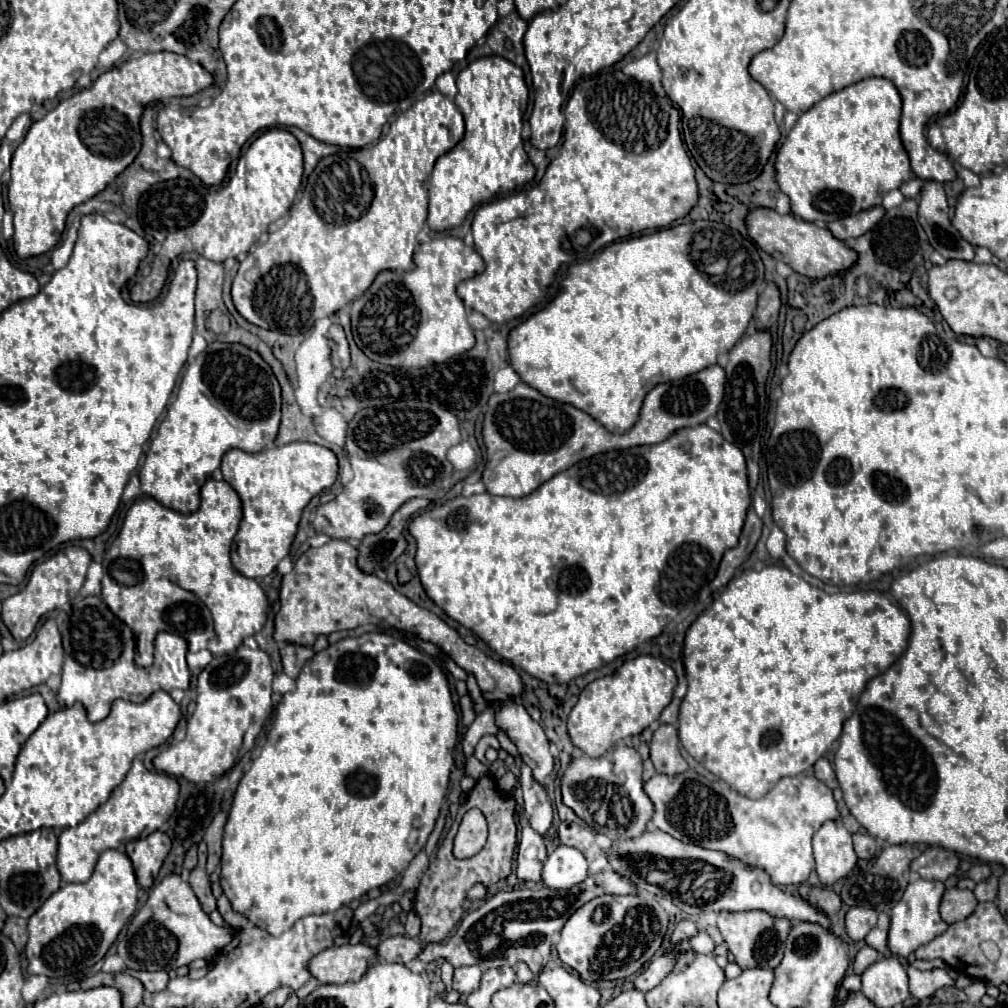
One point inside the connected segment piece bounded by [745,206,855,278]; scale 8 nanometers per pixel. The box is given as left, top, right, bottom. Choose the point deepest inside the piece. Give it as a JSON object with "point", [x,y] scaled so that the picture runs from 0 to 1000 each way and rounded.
{"point":[806,249]}

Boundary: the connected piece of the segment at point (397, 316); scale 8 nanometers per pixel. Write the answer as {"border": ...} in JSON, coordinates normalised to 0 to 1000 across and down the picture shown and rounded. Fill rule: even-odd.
{"border":[[[439,234],[430,236],[422,242],[416,242],[412,250],[412,268],[408,270],[390,270],[380,268],[364,286],[364,290],[348,302],[348,327],[352,341],[372,359],[394,363],[394,365],[414,365],[443,359],[445,355],[463,349],[471,343],[469,327],[463,319],[463,310],[459,298],[453,294],[451,286],[455,280],[477,272],[481,268],[479,256],[471,250],[471,246],[461,244],[457,236]]]}

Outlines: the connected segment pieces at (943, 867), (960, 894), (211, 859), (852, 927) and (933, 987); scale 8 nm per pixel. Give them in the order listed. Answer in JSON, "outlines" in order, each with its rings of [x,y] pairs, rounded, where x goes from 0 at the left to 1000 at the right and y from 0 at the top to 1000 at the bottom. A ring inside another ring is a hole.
{"outlines":[[[[920,841],[912,851],[904,855],[904,863],[910,865],[916,873],[934,873],[938,875],[941,869],[945,869],[951,861],[951,851],[947,845],[941,845],[938,841]]],[[[941,881],[936,887],[932,905],[934,905],[934,911],[939,917],[947,917],[951,913],[961,911],[967,905],[967,901],[969,901],[969,893],[967,893],[967,889],[965,889],[963,883]]],[[[217,806],[213,810],[213,813],[207,817],[205,825],[203,825],[203,835],[205,835],[205,843],[207,843],[207,849],[205,849],[205,867],[213,865],[213,861],[217,859],[217,853],[219,853],[219,833],[221,833],[221,817],[225,813],[225,808],[223,806]]],[[[848,899],[838,907],[838,921],[844,933],[854,935],[856,929],[860,929],[860,925],[868,919],[870,913],[870,905],[866,901],[856,901],[856,899]]],[[[900,958],[902,968],[902,984],[910,992],[918,992],[926,988],[936,978],[945,978],[945,970],[936,960],[926,962],[910,962],[908,958]]]]}

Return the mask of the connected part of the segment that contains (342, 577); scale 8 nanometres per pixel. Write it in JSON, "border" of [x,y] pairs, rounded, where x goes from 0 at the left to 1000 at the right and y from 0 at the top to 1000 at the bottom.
{"border":[[[328,536],[322,542],[309,548],[309,544],[293,558],[291,567],[281,571],[277,585],[277,607],[273,609],[273,637],[289,637],[311,641],[316,629],[328,629],[334,625],[346,625],[360,619],[372,619],[380,625],[394,623],[408,627],[418,635],[430,637],[438,647],[447,651],[453,661],[463,669],[469,669],[477,687],[497,685],[503,690],[517,690],[519,677],[507,659],[489,655],[473,641],[459,637],[451,623],[445,623],[436,611],[414,601],[400,589],[396,589],[386,577],[374,571],[356,567],[352,560],[352,544],[342,536]]]}

